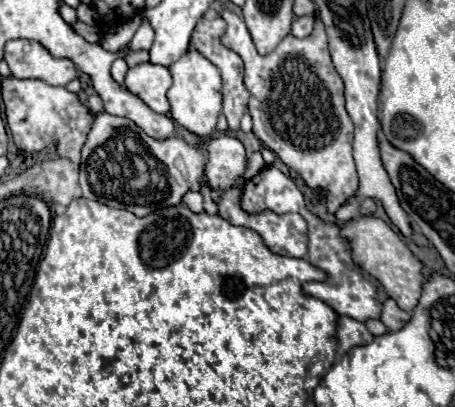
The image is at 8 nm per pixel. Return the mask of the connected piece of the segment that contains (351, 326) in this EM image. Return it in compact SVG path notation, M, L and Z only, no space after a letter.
M340 317L338 319L338 359L348 353L348 349L354 349L356 345L368 345L374 341L374 335L366 329L364 323L350 319L350 317Z

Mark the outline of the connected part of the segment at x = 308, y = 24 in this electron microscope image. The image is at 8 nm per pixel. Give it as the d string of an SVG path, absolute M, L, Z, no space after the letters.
M308 15L308 17L296 17L294 23L292 23L292 35L294 37L308 37L312 31L314 31L314 17Z

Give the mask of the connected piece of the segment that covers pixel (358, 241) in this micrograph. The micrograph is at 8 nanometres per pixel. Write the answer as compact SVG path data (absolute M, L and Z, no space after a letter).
M376 217L352 219L346 225L342 225L342 233L352 243L354 261L384 285L386 293L398 303L400 309L414 311L414 307L420 301L426 277L422 273L422 261L412 255L404 241L382 219Z

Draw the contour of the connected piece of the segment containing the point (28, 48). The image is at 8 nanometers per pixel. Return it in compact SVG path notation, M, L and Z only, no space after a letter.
M8 41L4 59L16 79L40 79L50 85L68 85L78 77L78 69L72 61L54 59L38 41Z

